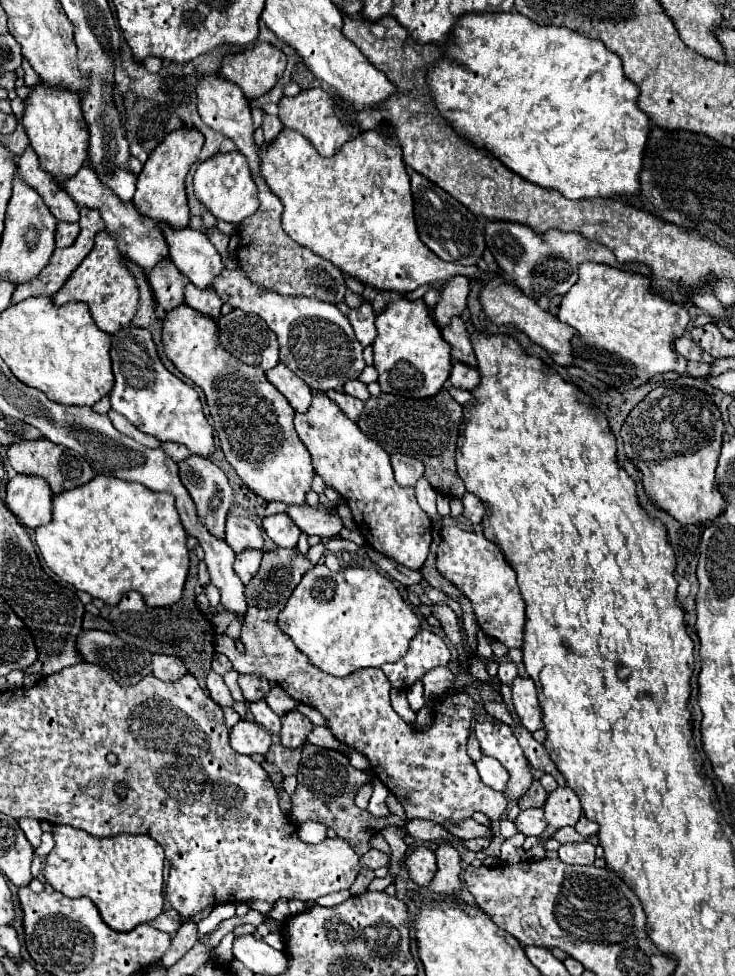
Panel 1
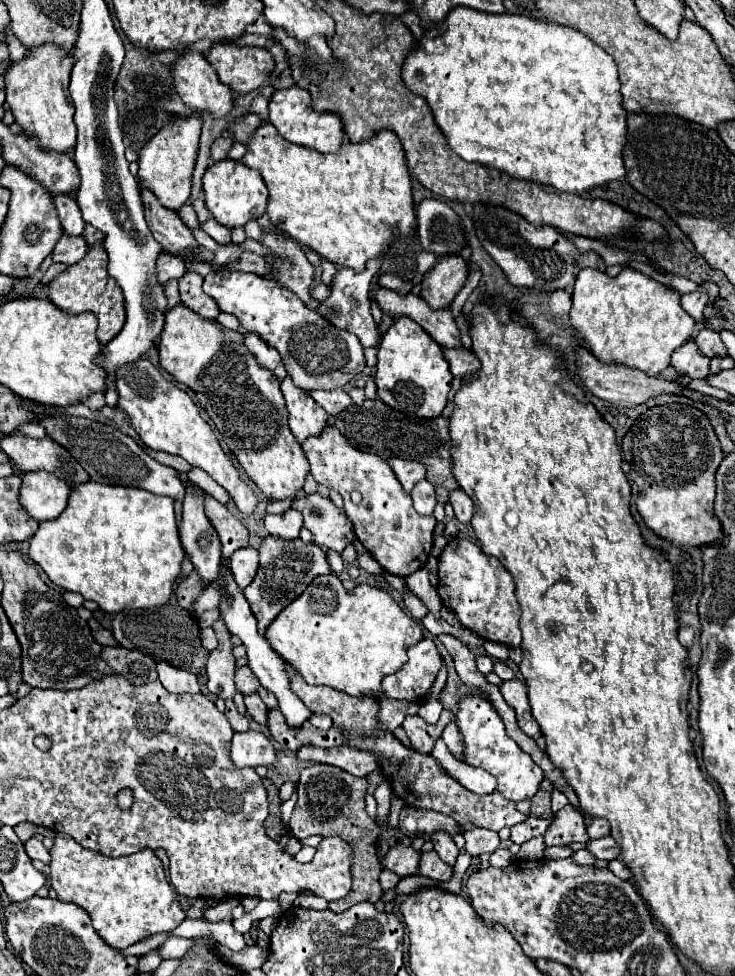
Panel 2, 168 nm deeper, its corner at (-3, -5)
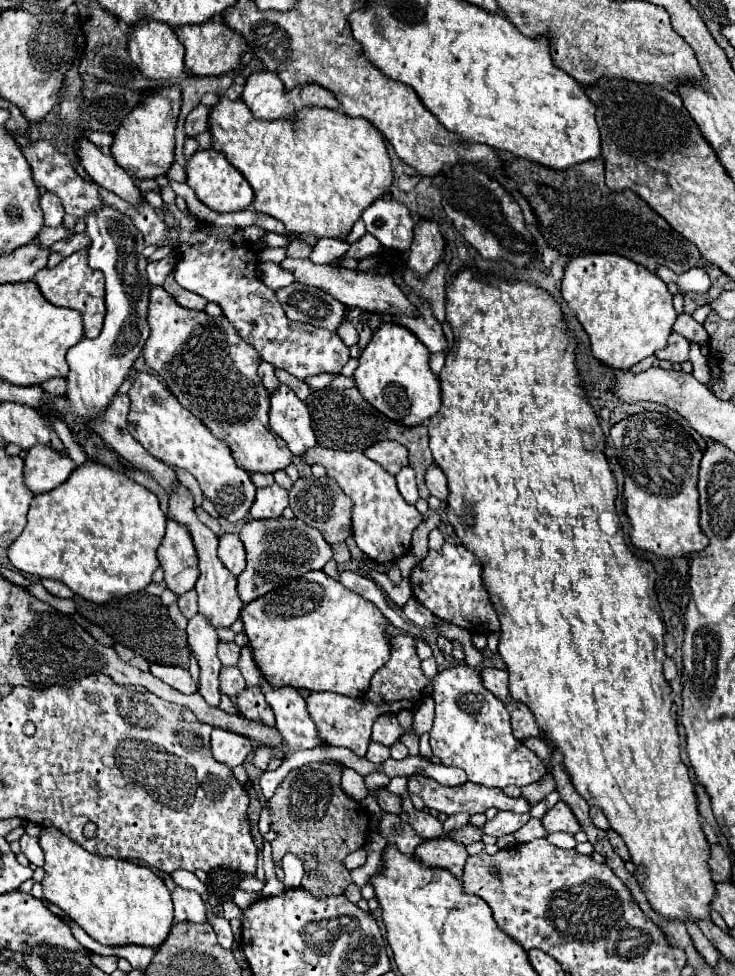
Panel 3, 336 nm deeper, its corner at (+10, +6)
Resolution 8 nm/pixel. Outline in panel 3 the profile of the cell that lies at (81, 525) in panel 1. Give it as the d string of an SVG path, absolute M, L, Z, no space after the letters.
M88 461L76 467L60 487L34 495L28 511L28 523L20 537L8 547L8 559L22 573L58 579L80 597L92 603L106 603L108 599L142 591L152 581L152 573L160 565L156 549L164 537L164 529L166 515L160 511L154 493L128 479L122 471Z

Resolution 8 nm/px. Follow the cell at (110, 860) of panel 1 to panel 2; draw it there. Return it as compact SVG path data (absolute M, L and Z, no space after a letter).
M57 834L55 844L51 848L49 868L51 868L51 874L49 874L51 888L57 892L57 898L63 902L75 902L81 908L85 908L91 914L95 930L113 948L123 950L123 948L139 942L145 936L151 936L157 932L171 932L185 918L179 902L175 902L175 898L177 898L175 890L171 888L171 884L165 878L163 864L151 848L139 850L135 854L121 856L121 858L107 858L107 856L101 856L93 850L85 850L71 836Z

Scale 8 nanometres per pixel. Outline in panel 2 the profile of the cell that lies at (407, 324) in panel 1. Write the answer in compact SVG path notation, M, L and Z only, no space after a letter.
M409 316L393 320L389 330L381 336L377 354L377 396L395 410L401 410L417 418L435 418L447 406L447 394L451 388L449 364L443 356L443 348Z

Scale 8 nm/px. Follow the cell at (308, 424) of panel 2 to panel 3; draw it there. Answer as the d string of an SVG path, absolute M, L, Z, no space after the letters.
M280 385L280 389L270 397L270 427L276 435L280 435L292 455L304 455L308 449L316 445L316 437L312 431L310 413L306 403L300 401L294 391Z

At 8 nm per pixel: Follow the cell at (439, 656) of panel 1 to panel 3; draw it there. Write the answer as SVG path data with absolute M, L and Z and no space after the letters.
M406 633L392 637L392 657L390 661L378 669L378 673L372 677L370 689L364 693L364 697L350 697L338 695L332 692L313 692L306 699L308 711L318 727L320 737L326 739L328 745L336 747L348 747L356 755L364 757L368 749L368 737L371 737L374 719L386 713L398 713L404 709L414 709L416 703L424 697L424 687L428 685L428 677L424 675L420 667L420 657L416 653L414 639Z

